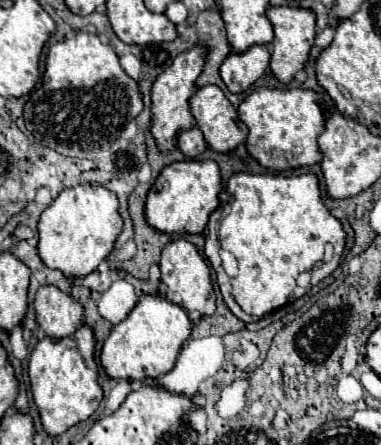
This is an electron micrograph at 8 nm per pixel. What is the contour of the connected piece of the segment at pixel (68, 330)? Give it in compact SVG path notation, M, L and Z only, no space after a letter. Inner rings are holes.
M42 286L34 300L36 322L52 340L72 336L82 324L84 308L56 286Z

